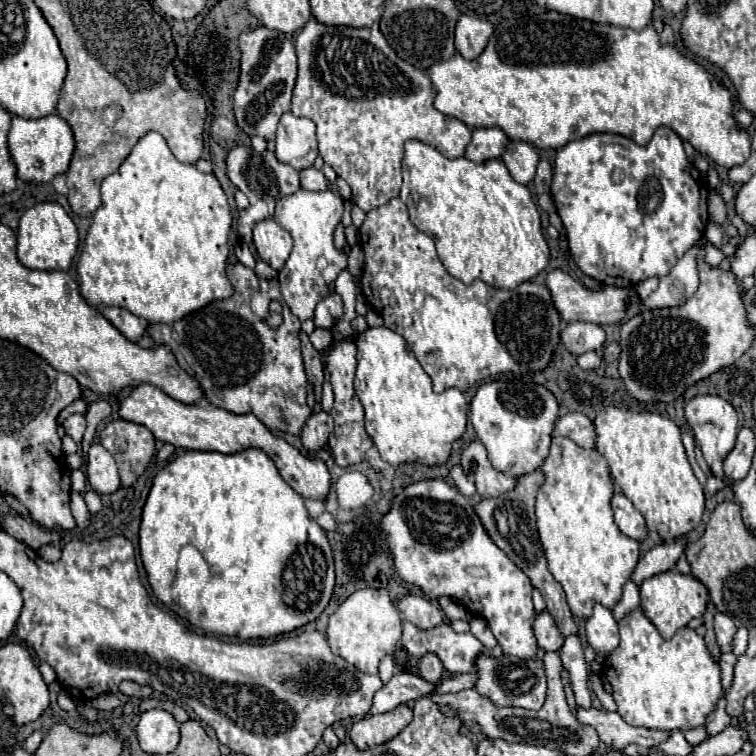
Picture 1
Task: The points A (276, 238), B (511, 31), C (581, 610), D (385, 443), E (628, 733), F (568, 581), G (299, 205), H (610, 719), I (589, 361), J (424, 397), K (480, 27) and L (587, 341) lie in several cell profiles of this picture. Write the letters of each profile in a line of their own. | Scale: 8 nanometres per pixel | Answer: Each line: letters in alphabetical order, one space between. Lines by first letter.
A
B
C F
D J
E H
G
I
K
L

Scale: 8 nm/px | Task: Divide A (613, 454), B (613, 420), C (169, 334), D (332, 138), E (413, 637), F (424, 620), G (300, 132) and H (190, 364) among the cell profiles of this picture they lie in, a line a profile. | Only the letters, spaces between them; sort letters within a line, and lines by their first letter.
A B
C H
D
E
F
G

